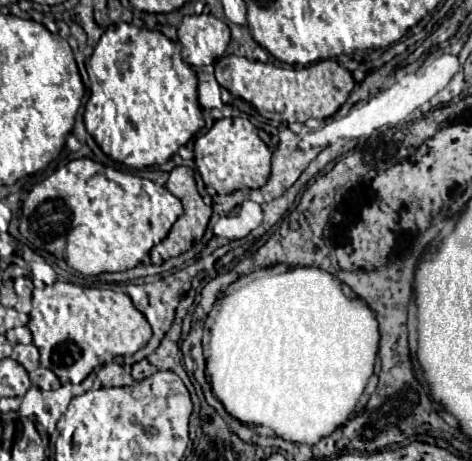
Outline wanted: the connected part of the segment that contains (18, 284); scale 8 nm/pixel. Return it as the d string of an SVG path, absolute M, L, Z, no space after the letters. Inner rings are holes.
M18 277L18 280L14 282L14 288L16 288L16 294L20 300L30 300L30 294L32 294L32 282L27 277Z

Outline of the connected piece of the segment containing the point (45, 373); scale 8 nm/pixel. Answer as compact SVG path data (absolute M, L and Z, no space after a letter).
M38 368L38 370L34 370L34 372L30 372L30 380L32 380L32 384L34 386L38 386L40 390L54 390L54 388L58 388L60 386L60 382L58 382L58 378L54 376L54 372L52 370L46 370L46 368Z

